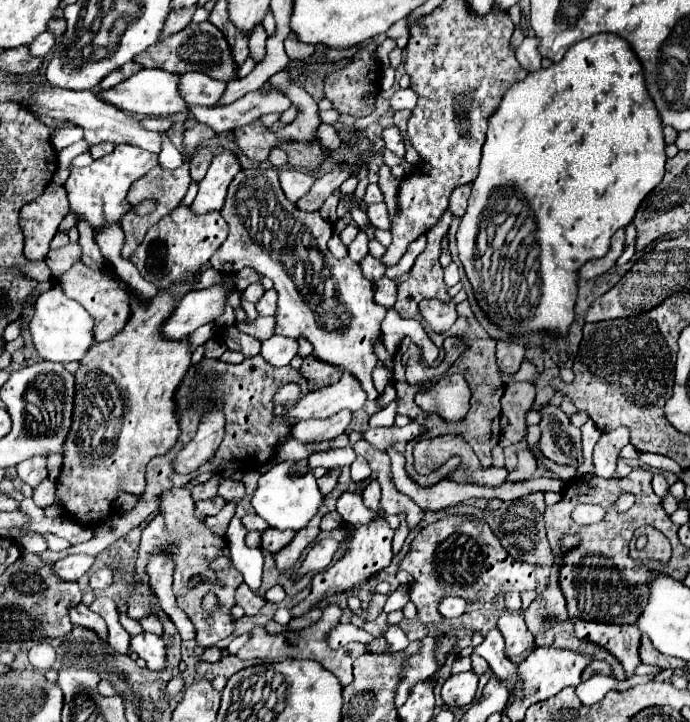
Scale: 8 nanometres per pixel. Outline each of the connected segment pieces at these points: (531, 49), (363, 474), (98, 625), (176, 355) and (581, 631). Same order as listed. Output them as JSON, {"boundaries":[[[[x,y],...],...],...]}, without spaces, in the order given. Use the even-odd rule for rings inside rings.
{"boundaries":[[[[527,36],[521,46],[515,50],[515,56],[519,60],[519,64],[527,70],[527,72],[535,72],[541,68],[541,54],[537,50],[539,46],[539,38],[535,36]]],[[[361,456],[356,457],[350,465],[350,476],[353,482],[360,482],[371,475],[371,469],[367,460]]],[[[79,604],[75,606],[71,612],[71,622],[75,626],[83,626],[83,628],[89,628],[89,630],[95,630],[95,634],[101,638],[101,640],[107,640],[107,624],[103,624],[103,618],[95,612],[91,612],[85,604]]],[[[197,276],[187,280],[185,284],[177,284],[175,288],[171,290],[159,290],[159,294],[149,302],[149,304],[135,304],[135,298],[131,298],[131,318],[127,322],[127,326],[119,332],[119,336],[115,336],[113,340],[109,342],[101,342],[101,344],[95,344],[87,356],[83,356],[83,362],[81,364],[81,372],[75,372],[75,414],[73,414],[73,424],[71,424],[71,432],[67,434],[67,440],[65,440],[65,460],[63,460],[63,468],[61,468],[61,474],[57,478],[57,484],[55,484],[55,506],[59,506],[61,510],[65,510],[69,516],[73,516],[79,524],[83,526],[97,526],[103,518],[107,518],[115,506],[113,502],[117,500],[119,492],[129,492],[129,494],[143,494],[145,492],[145,466],[149,464],[149,460],[153,456],[159,456],[159,454],[167,454],[173,444],[177,442],[177,430],[179,430],[179,422],[175,420],[175,388],[179,388],[179,380],[183,380],[183,376],[187,374],[187,368],[191,366],[191,354],[189,354],[189,340],[179,340],[179,342],[171,342],[171,340],[165,340],[161,336],[161,326],[163,322],[167,320],[167,316],[173,312],[173,308],[179,304],[179,300],[193,290],[193,284],[195,284]]],[[[573,620],[575,636],[579,640],[593,642],[607,652],[611,652],[625,668],[627,678],[633,676],[639,660],[639,638],[641,632],[635,624],[615,626],[615,624],[595,624],[587,620]]]]}

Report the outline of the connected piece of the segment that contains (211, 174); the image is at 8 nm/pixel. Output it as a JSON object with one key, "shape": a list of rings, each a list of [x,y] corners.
{"shape":[[[225,150],[223,154],[215,156],[207,170],[207,176],[199,184],[199,192],[191,204],[191,212],[197,216],[213,212],[213,210],[219,212],[225,202],[227,186],[239,170],[241,170],[241,166],[239,166],[235,154]]]}

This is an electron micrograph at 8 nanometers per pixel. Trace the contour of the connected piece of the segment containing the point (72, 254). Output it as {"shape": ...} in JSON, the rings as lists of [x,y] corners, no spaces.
{"shape":[[[69,244],[69,246],[65,246],[65,248],[51,250],[49,256],[45,258],[45,262],[47,262],[47,266],[51,268],[53,278],[59,280],[59,276],[65,274],[67,268],[69,268],[75,260],[79,260],[79,256],[81,256],[81,246],[79,246],[79,244]]]}

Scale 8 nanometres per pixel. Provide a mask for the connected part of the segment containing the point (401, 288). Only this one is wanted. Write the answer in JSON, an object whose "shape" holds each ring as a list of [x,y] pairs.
{"shape":[[[447,210],[439,222],[427,232],[427,248],[417,256],[415,266],[397,286],[397,302],[395,310],[401,318],[413,318],[413,310],[421,302],[421,294],[447,294],[443,284],[443,268],[439,264],[441,254],[441,238],[449,230],[451,212]]]}

